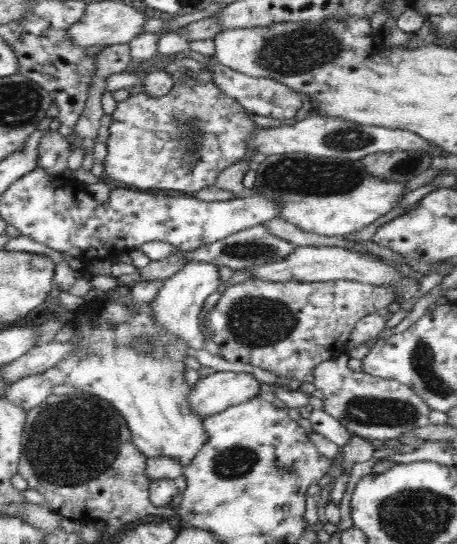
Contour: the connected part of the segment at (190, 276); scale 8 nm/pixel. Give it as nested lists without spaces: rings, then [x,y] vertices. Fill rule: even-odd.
[[[191,261],[181,271],[164,281],[150,303],[152,317],[166,333],[172,333],[177,339],[182,339],[188,347],[196,350],[203,349],[206,345],[205,337],[199,328],[199,313],[203,309],[205,298],[215,293],[221,283],[217,265]]]

